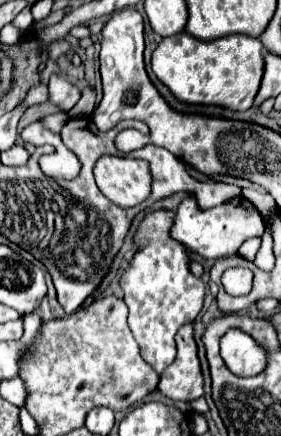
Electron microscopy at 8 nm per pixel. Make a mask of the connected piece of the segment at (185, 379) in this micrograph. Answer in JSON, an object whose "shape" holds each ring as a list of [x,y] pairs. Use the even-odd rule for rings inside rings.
{"shape":[[[185,324],[177,332],[177,356],[171,366],[165,368],[159,380],[159,392],[171,400],[191,402],[203,396],[203,376],[197,358],[197,346],[193,340],[193,326]]]}

